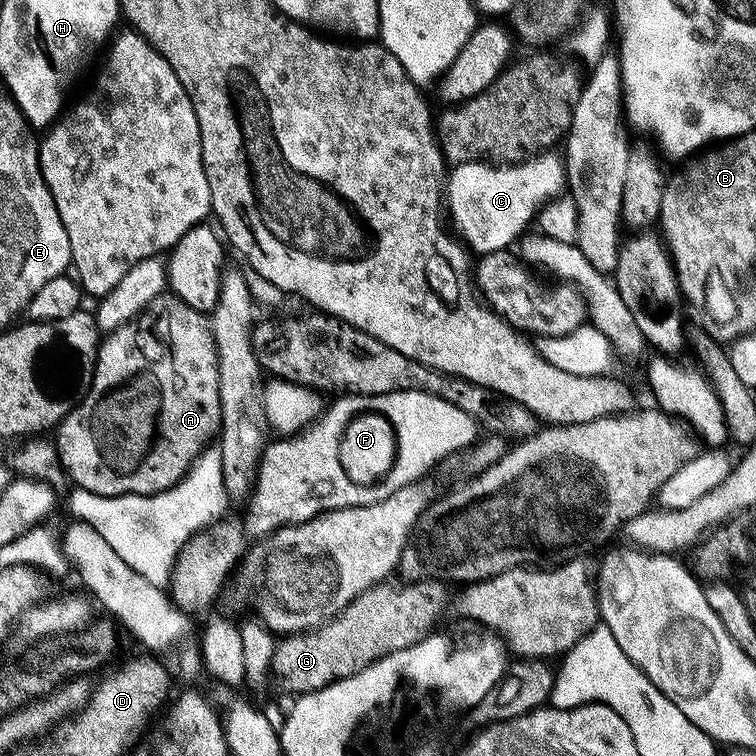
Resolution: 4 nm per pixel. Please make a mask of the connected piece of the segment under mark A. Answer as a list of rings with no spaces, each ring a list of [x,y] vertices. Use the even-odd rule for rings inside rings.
[[[165,294],[154,298],[154,302],[147,304],[133,320],[127,320],[122,326],[107,333],[100,341],[100,348],[96,351],[96,369],[90,390],[78,408],[70,410],[66,418],[60,421],[54,429],[54,443],[56,459],[69,481],[82,490],[92,491],[104,496],[120,495],[154,495],[156,492],[166,491],[174,487],[190,471],[193,462],[208,445],[217,439],[220,430],[219,406],[219,372],[216,365],[215,340],[209,324],[209,317],[205,313],[186,306],[178,297]]]

